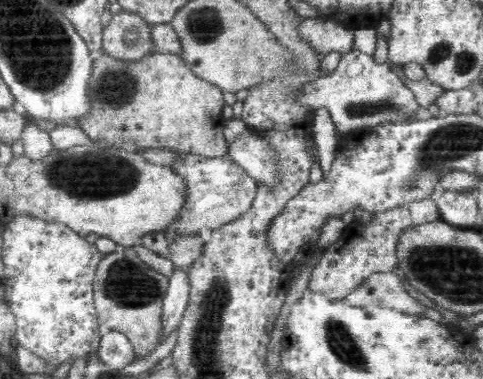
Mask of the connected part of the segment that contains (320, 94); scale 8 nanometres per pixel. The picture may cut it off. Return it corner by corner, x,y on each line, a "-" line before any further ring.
356,46
350,53
341,56
332,74
296,89
295,95
296,101
308,105
308,108
326,108
341,136
380,123
412,122
421,106
410,88
402,84
393,69
390,70
390,62
378,63
373,56
362,53

